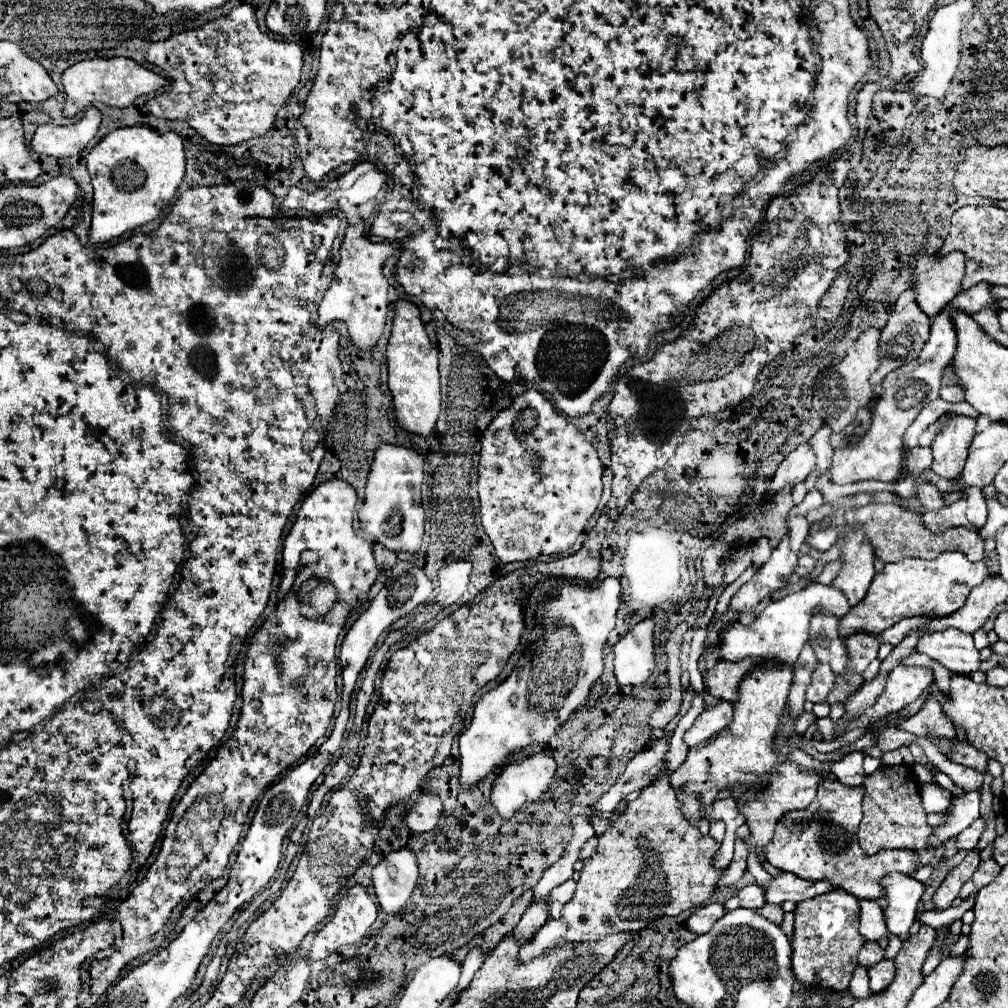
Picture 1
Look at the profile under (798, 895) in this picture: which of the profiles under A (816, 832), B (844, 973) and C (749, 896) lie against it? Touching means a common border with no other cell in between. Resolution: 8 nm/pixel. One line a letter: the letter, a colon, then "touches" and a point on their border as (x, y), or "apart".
A: touches (807, 879)
B: touches (815, 896)
C: touches (763, 893)

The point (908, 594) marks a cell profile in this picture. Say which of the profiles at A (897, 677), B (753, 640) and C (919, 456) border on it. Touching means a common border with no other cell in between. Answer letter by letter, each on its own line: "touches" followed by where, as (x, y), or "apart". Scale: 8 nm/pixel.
A: apart
B: touches (845, 614)
C: apart

